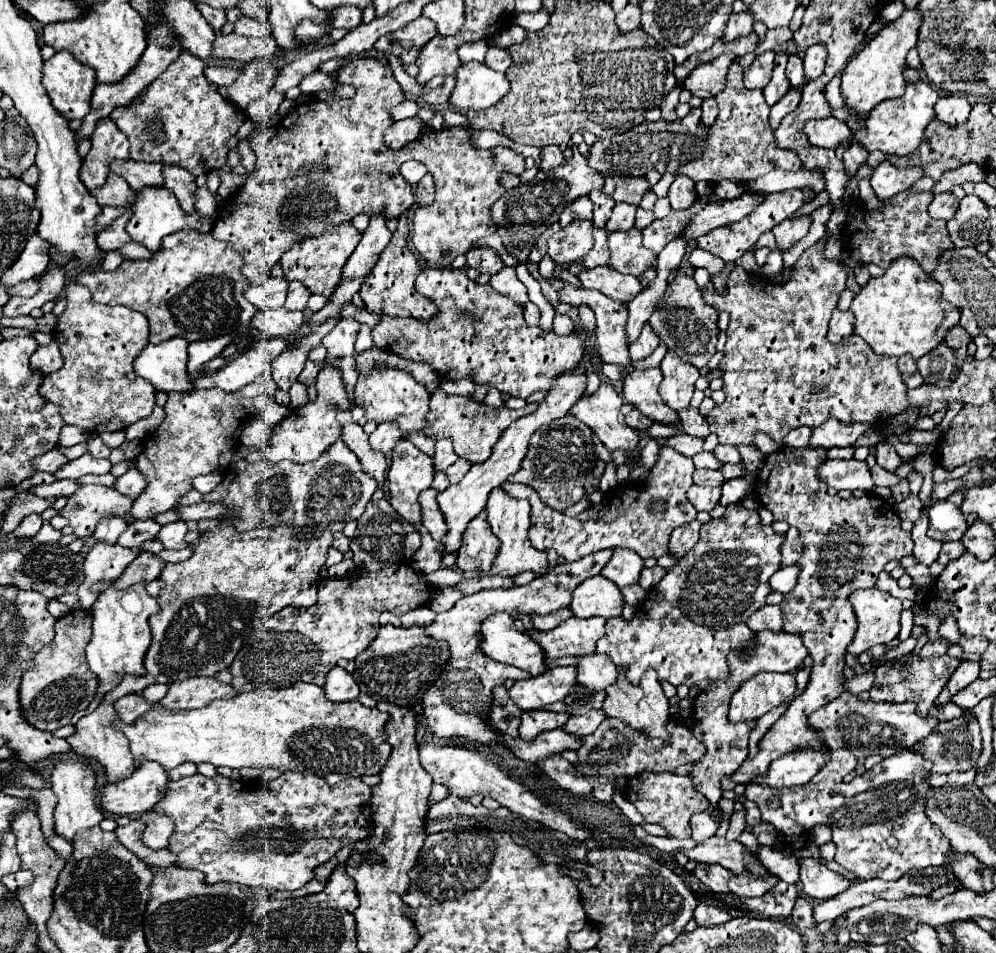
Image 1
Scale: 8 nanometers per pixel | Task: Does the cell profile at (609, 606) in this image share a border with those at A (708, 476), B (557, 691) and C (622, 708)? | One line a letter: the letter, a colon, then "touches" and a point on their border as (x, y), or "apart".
A: apart
B: apart
C: apart

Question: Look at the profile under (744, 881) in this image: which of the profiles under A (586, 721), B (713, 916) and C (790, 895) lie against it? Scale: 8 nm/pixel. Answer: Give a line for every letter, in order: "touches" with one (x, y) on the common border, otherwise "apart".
A: apart
B: apart
C: touches (762, 894)

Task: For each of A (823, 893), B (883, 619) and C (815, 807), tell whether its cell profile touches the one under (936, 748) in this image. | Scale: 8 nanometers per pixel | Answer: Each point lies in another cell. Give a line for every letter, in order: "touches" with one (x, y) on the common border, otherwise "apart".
A: apart
B: apart
C: touches (923, 758)

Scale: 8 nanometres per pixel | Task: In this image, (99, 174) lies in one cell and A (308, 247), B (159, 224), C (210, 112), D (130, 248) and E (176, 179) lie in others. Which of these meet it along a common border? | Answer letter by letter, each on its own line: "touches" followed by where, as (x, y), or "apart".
A: apart
B: apart
C: touches (122, 132)
D: apart
E: apart

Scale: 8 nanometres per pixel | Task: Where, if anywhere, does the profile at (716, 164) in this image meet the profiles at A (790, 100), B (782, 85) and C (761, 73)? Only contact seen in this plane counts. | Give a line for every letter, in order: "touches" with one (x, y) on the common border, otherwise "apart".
A: touches (769, 121)
B: touches (765, 99)
C: touches (746, 86)

